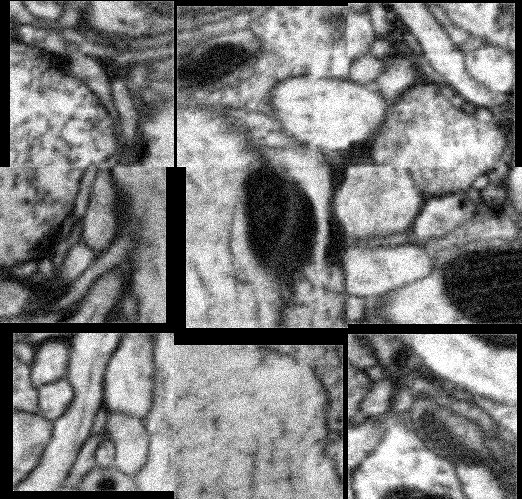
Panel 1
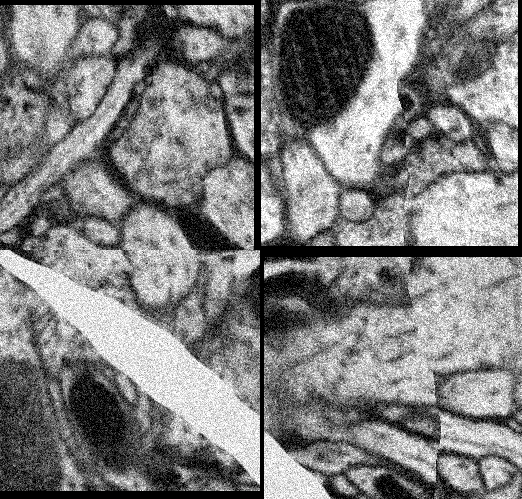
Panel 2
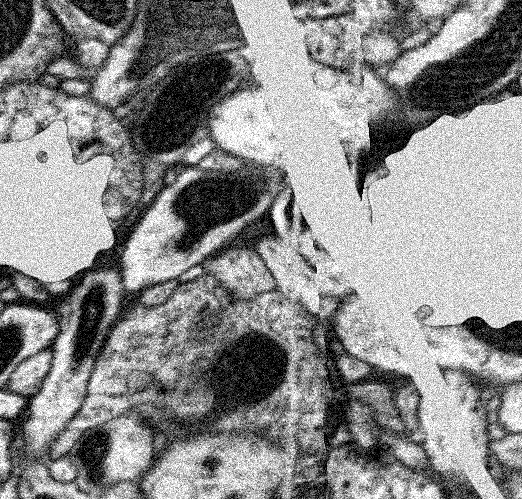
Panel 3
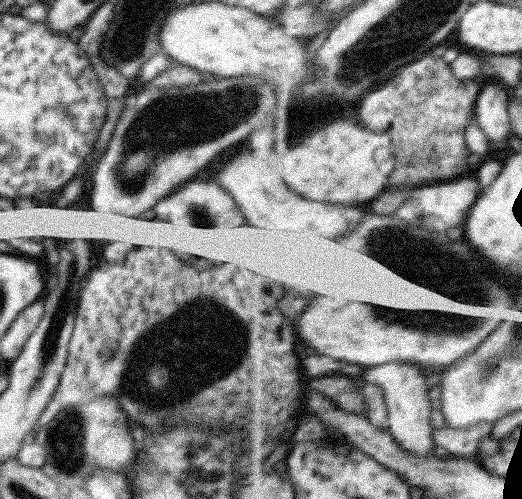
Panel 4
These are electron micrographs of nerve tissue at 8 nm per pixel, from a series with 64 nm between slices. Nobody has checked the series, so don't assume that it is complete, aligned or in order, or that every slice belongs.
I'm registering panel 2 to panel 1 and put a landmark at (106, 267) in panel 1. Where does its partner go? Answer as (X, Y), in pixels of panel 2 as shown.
(361, 443)

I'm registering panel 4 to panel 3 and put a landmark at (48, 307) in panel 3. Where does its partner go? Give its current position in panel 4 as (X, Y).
(35, 258)

